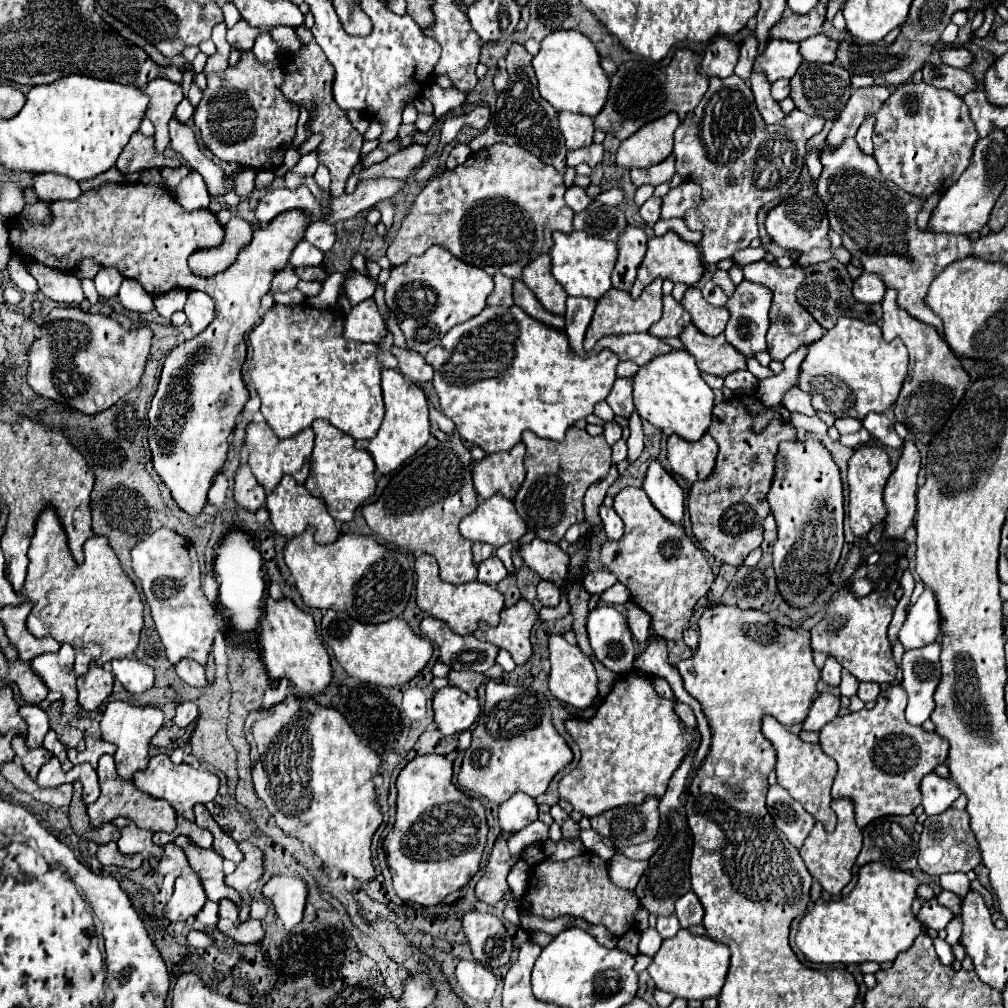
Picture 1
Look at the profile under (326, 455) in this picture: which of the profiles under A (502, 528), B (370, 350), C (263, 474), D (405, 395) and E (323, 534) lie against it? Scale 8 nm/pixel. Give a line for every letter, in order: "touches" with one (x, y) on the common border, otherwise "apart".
A: apart
B: touches (334, 427)
C: touches (311, 454)
D: touches (370, 455)
E: touches (322, 501)

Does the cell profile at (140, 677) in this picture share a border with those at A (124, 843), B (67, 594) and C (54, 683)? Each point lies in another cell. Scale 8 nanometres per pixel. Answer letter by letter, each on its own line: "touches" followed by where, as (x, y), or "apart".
A: apart
B: touches (120, 657)
C: apart

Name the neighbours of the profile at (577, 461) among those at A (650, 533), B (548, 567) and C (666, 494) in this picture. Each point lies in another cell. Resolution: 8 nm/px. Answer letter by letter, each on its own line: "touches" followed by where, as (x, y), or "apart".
A: apart
B: touches (546, 540)
C: apart

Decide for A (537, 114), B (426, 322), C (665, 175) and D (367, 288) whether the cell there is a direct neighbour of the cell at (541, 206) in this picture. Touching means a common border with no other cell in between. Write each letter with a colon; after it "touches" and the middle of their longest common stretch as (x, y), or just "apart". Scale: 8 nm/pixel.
A: touches (526, 149)
B: touches (451, 254)
C: apart
D: apart

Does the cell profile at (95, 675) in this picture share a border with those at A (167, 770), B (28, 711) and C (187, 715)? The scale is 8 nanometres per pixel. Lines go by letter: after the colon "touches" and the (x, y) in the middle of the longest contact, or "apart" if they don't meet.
A: apart
B: apart
C: apart

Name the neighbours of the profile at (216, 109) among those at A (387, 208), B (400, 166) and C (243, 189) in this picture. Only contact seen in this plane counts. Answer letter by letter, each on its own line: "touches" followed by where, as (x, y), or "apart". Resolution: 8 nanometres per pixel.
A: apart
B: apart
C: touches (251, 167)

